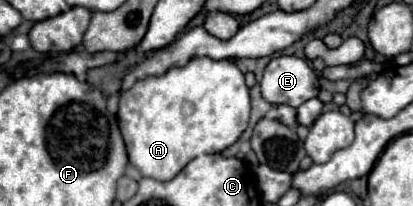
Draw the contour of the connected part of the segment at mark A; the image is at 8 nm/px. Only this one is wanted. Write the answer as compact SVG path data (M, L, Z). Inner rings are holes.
M193 58L183 68L171 68L163 76L151 76L135 82L133 88L119 92L119 128L127 146L131 164L147 178L171 180L183 166L199 154L215 154L239 140L249 122L249 88L243 72L231 60Z

